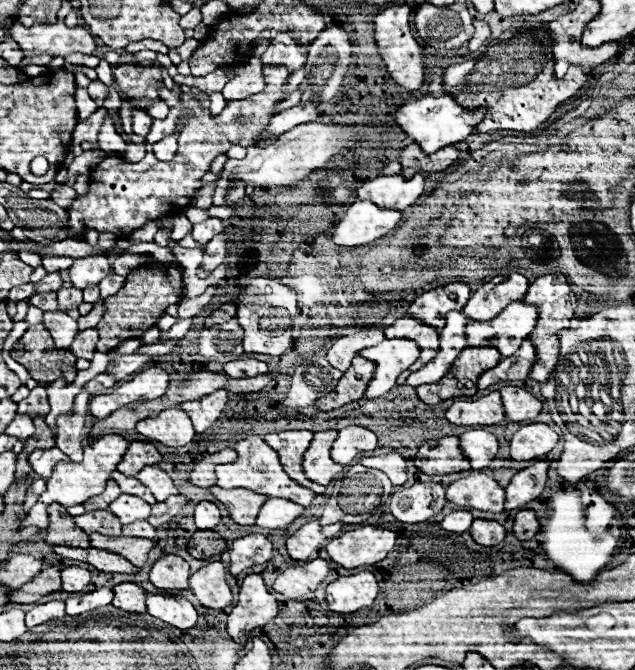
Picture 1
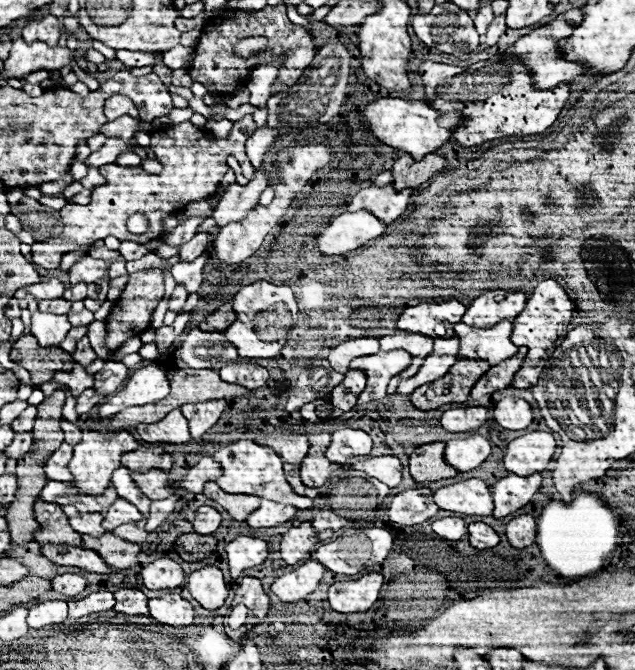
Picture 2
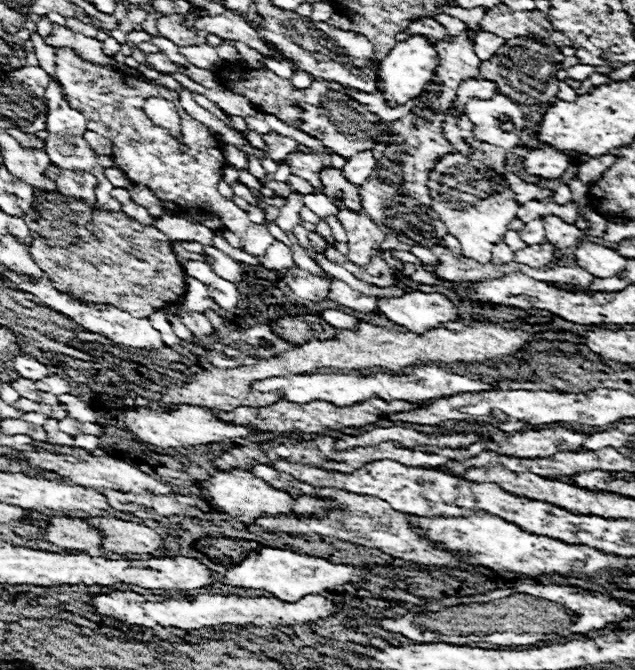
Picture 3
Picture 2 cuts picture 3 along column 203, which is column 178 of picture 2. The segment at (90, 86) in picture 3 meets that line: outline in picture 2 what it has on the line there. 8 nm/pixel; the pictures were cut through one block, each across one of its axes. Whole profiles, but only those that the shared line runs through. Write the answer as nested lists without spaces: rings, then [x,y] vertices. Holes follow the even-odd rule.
[[[246,114],[234,122],[228,138],[214,138],[206,130],[194,126],[190,120],[174,124],[164,132],[152,132],[150,146],[162,162],[162,172],[152,176],[142,168],[124,168],[118,164],[100,166],[100,174],[104,176],[106,184],[92,190],[90,204],[66,204],[60,210],[64,232],[58,238],[34,242],[32,262],[46,270],[54,270],[60,264],[60,258],[54,258],[54,252],[66,254],[76,250],[76,246],[92,246],[96,240],[104,240],[106,236],[116,236],[118,240],[132,240],[140,244],[158,238],[162,234],[162,220],[166,216],[180,212],[188,202],[208,198],[216,192],[216,186],[228,170],[226,156],[232,154],[238,160],[244,160],[244,144],[256,128],[258,126],[252,120],[252,114]],[[134,212],[144,212],[148,216],[148,230],[144,234],[132,234],[126,230],[126,218]]]

